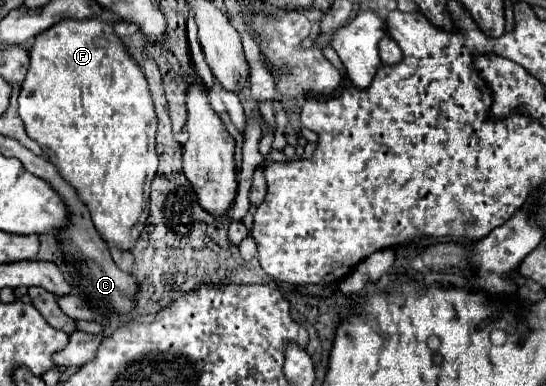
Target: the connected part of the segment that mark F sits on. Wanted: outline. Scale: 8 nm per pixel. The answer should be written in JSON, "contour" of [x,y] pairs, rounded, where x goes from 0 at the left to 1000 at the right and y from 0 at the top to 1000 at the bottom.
{"contour":[[[117,47],[73,83],[55,124],[55,171],[37,228],[33,295],[48,321],[51,352],[81,389],[92,389],[110,456],[139,487],[147,518],[161,534],[187,622],[212,632],[223,648],[238,648],[245,637],[238,601],[264,549],[260,487],[271,456],[271,425],[289,425],[289,404],[278,378],[289,306],[260,171],[253,171],[242,140],[227,124],[209,67],[179,47]]]}

